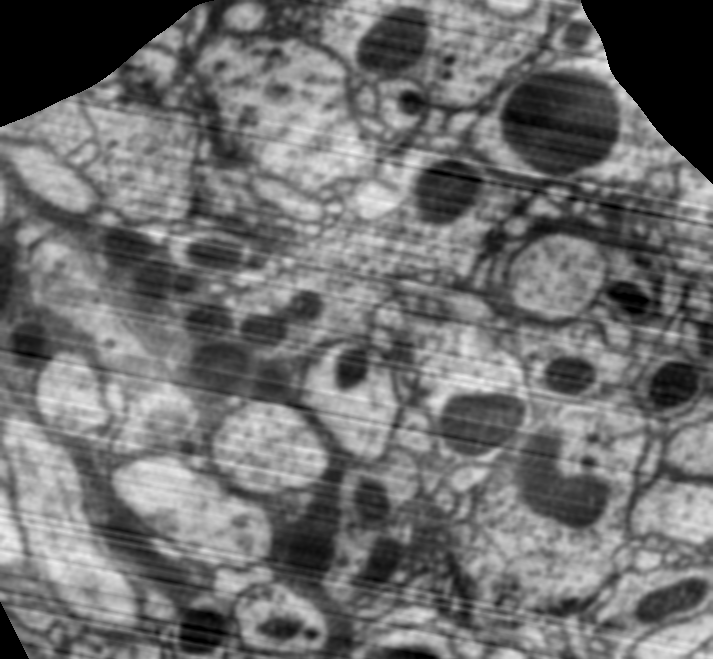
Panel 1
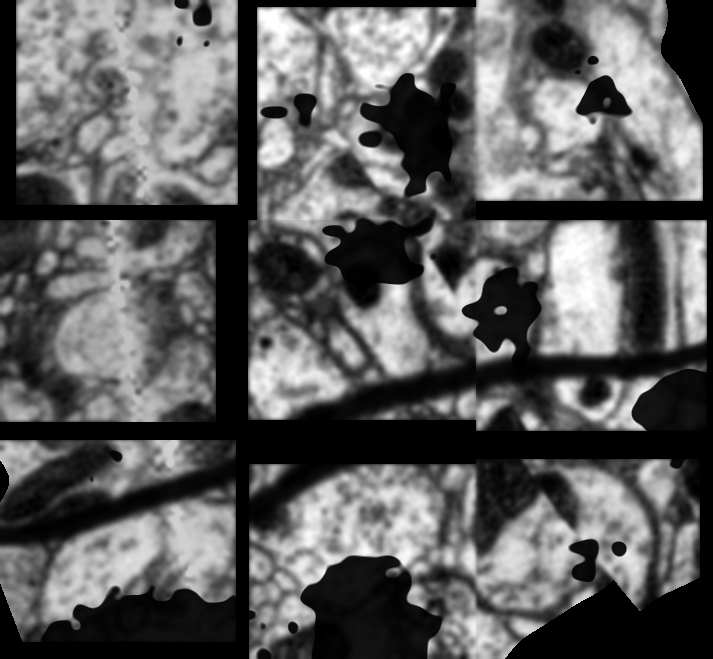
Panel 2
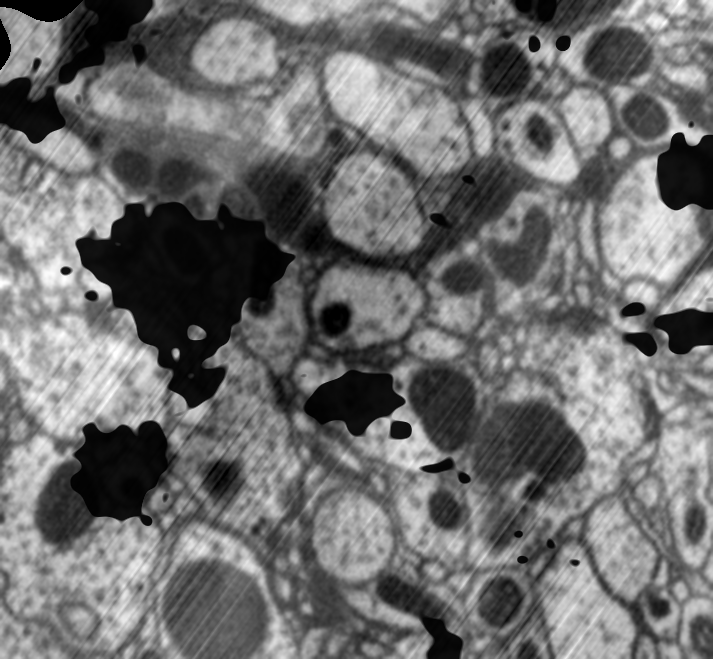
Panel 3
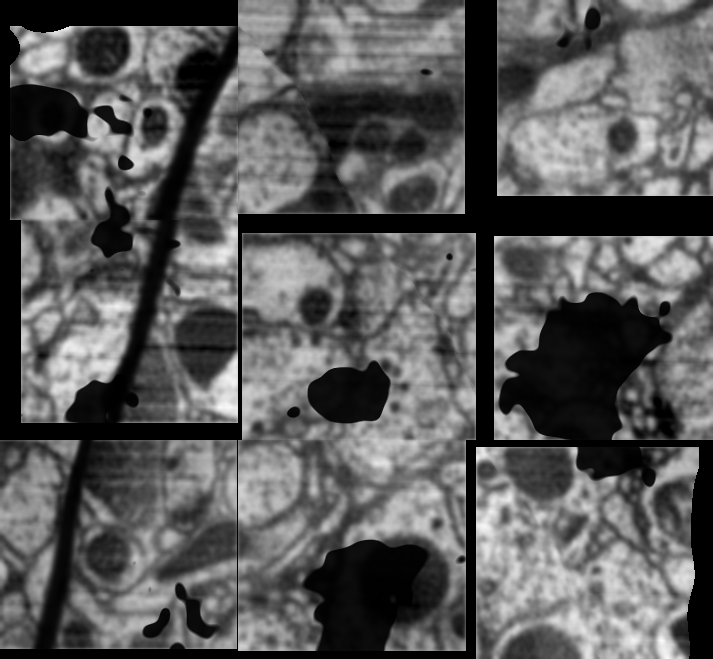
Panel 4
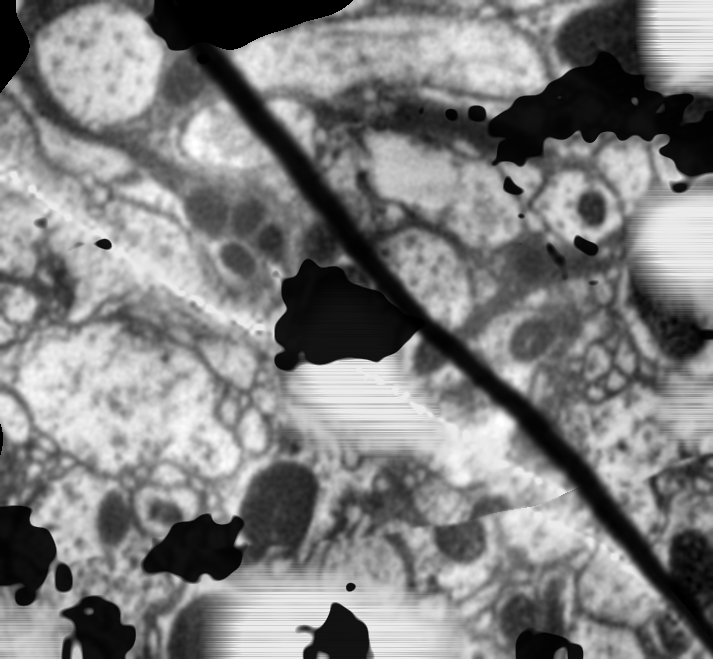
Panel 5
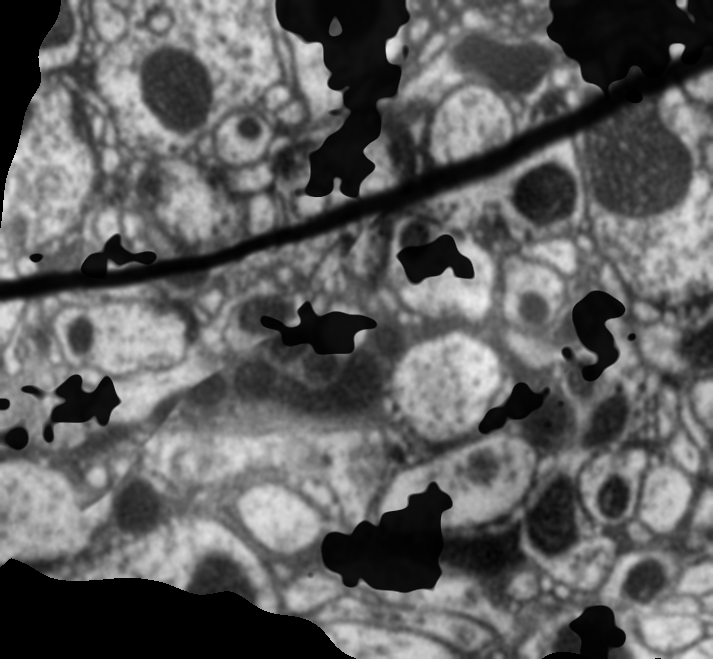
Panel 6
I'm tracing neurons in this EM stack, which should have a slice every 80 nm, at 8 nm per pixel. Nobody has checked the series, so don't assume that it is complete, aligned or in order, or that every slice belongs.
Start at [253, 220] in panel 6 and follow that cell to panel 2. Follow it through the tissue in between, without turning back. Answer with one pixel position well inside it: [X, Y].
[215, 166]

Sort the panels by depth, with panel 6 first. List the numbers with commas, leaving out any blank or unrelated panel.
6, 4, 3, 1, 5, 2

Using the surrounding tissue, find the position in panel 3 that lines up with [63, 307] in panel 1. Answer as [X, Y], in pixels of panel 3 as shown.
[160, 87]

